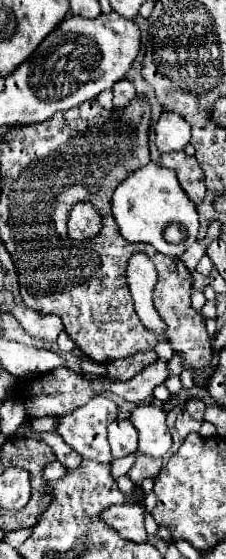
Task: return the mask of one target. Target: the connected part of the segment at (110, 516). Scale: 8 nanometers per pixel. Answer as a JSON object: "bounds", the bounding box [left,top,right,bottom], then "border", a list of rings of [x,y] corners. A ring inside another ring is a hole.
{"bounds":[102,504,148,542],"border":[[[120,504],[110,506],[102,512],[106,524],[110,524],[122,538],[130,542],[146,542],[148,534],[144,528],[144,506],[142,504]]]}

